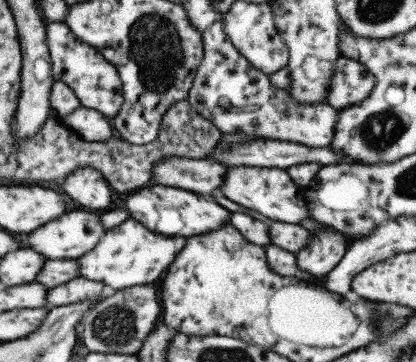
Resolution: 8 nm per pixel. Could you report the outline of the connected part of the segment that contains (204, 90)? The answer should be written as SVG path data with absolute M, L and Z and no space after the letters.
M224 19L216 20L201 32L203 41L203 59L197 68L187 102L207 120L212 121L222 134L244 131L250 137L262 140L281 140L294 142L308 147L326 147L334 140L339 110L327 103L320 105L296 105L287 89L274 88L272 76L254 68L248 60L227 40L224 33Z

